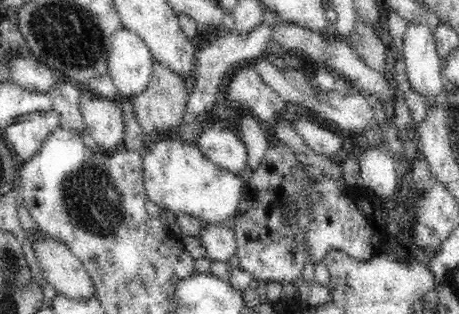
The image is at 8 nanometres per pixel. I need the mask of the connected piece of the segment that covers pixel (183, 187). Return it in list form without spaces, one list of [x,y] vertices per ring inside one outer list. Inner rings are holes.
[[[173,137],[146,146],[141,153],[148,200],[161,210],[185,213],[213,224],[219,224],[229,216],[235,218],[245,181],[238,174],[207,160],[195,143],[181,143]]]

